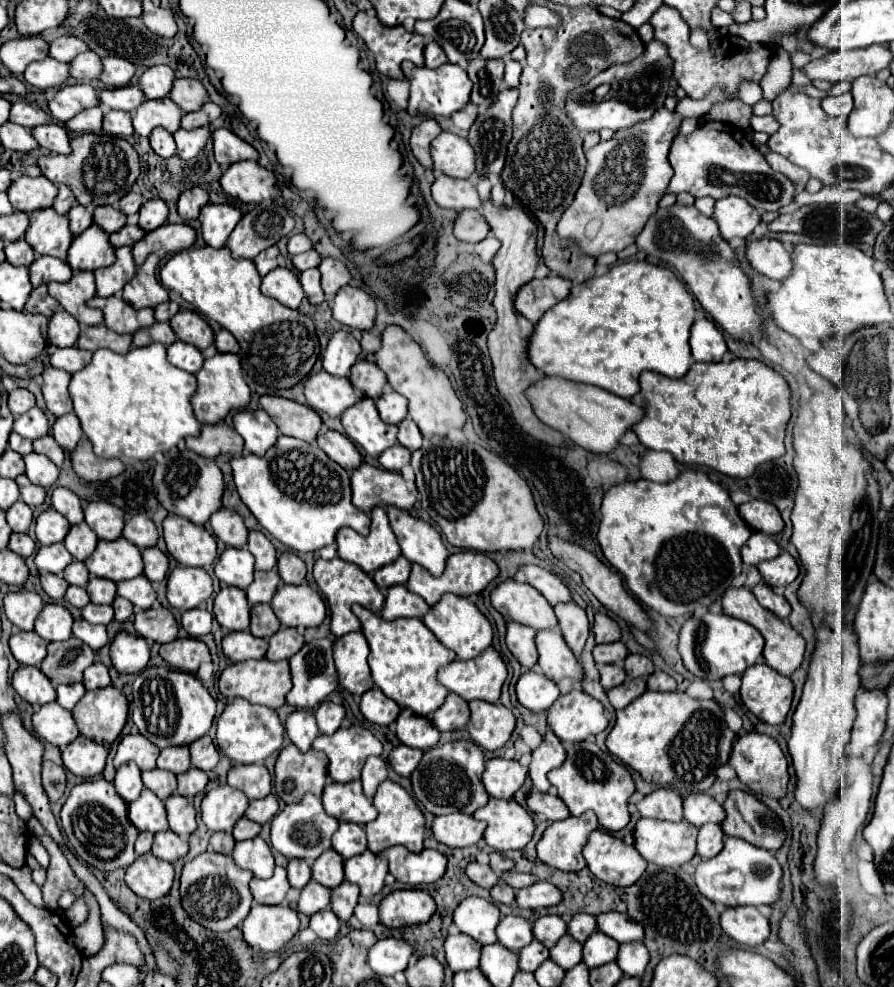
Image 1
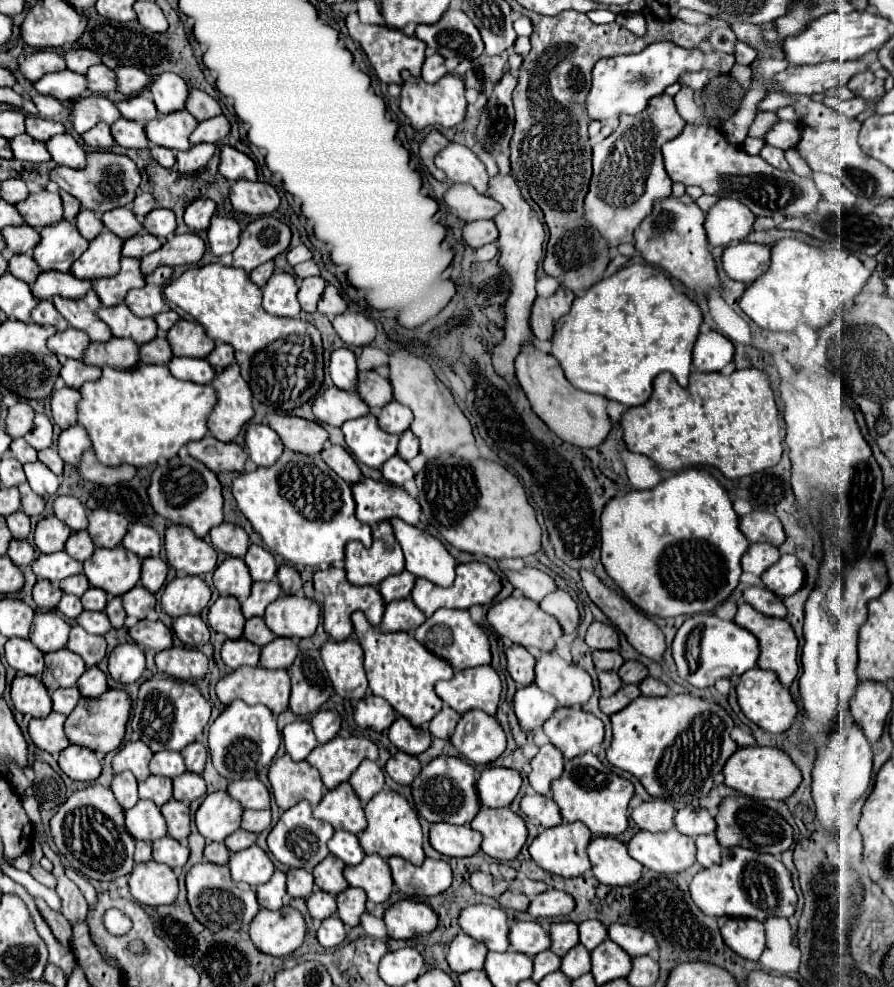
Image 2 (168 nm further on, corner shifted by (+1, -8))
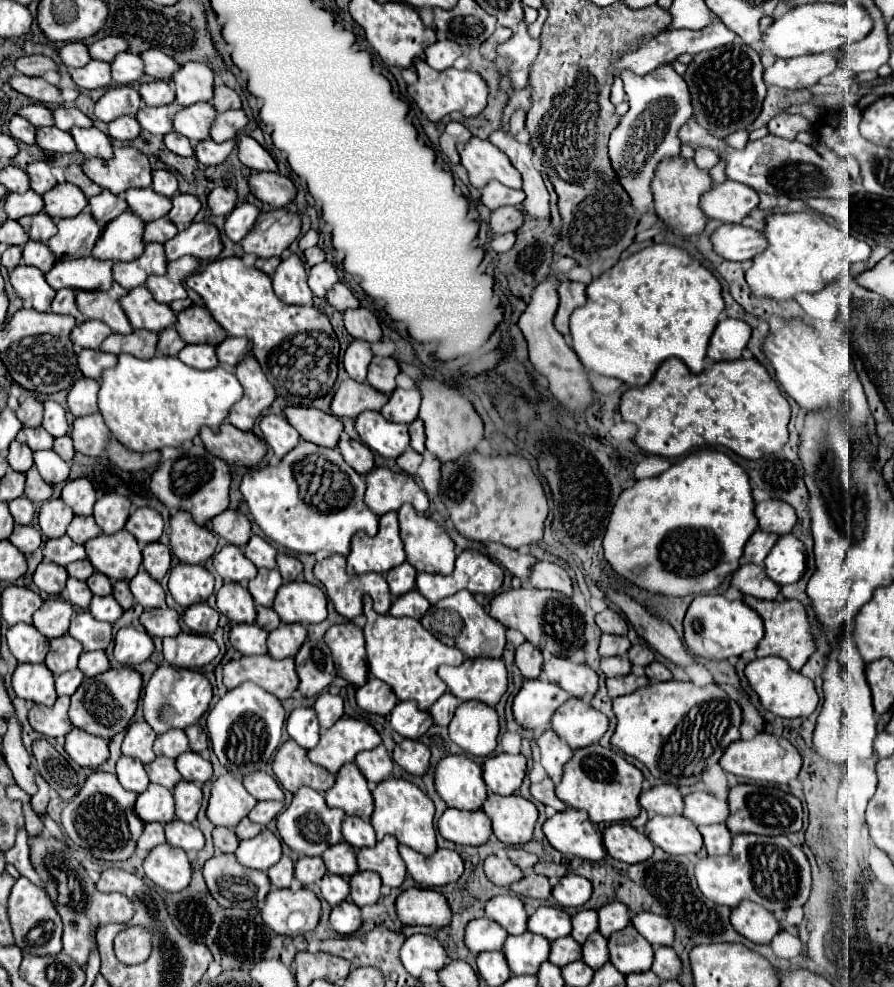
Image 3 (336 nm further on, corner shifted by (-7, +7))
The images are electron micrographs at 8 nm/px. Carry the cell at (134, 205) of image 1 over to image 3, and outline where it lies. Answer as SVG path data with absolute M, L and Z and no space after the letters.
M159 169L153 173L153 185L151 187L165 197L173 197L173 193L177 191L177 179L169 169Z

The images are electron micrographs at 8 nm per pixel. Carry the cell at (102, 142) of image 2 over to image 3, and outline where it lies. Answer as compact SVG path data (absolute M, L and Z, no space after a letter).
M119 117L117 121L109 123L109 135L119 141L133 141L141 131L143 129L135 117Z

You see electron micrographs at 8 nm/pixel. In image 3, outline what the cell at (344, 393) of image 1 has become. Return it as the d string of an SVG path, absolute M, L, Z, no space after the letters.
M345 379L335 391L331 411L337 417L355 419L361 411L367 411L367 409L381 411L381 407L385 403L387 403L387 395L383 395L381 391L373 389L367 383L357 383L353 379Z

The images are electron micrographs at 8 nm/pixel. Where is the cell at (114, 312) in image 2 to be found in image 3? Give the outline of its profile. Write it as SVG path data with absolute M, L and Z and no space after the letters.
M145 285L131 289L129 295L121 299L121 305L135 329L159 333L167 327L173 327L177 321L177 315L171 311L171 307L165 303L155 303Z

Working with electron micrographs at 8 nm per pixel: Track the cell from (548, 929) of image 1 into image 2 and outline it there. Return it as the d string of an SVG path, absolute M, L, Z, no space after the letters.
M573 922L551 924L549 936L551 936L549 950L555 952L557 956L565 956L575 944L579 944L579 930L577 930L577 924Z

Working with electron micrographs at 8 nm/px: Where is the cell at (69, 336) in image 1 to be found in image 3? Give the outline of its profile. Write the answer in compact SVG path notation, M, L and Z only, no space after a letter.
M85 321L85 323L79 323L73 331L71 331L71 341L77 345L77 347L83 347L83 349L99 349L101 343L111 335L111 327L105 325L103 321Z

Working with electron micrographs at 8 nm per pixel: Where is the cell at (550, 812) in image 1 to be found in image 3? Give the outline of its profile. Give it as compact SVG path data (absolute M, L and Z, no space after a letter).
M545 777L541 783L537 783L537 785L531 785L531 795L537 799L537 801L541 801L543 805L551 805L551 807L555 807L557 811L565 811L567 809L567 805L555 795L555 785L553 785L553 781L549 779L549 777Z

